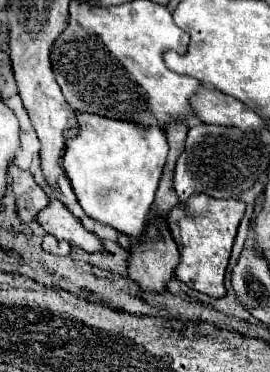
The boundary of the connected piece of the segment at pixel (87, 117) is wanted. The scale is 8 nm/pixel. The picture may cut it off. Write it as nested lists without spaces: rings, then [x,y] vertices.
[[[77,112],[79,128],[65,130],[63,170],[75,196],[91,218],[127,236],[141,236],[155,200],[157,184],[167,162],[167,138],[161,128]]]

